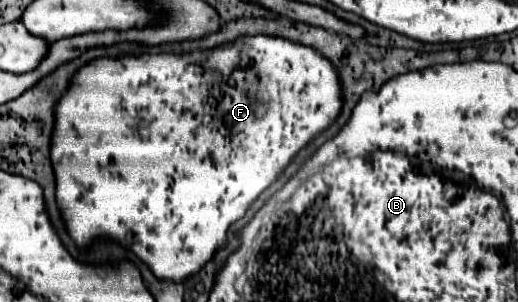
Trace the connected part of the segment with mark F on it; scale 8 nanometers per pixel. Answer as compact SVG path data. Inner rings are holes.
M270 36L246 38L246 42L240 38L232 44L209 51L207 60L200 60L194 56L174 56L174 54L126 56L120 60L98 58L80 68L72 82L74 84L66 90L62 102L56 104L56 126L52 134L52 166L56 174L56 196L68 226L68 234L80 248L86 248L98 236L132 242L130 250L142 262L146 262L158 278L170 278L174 282L182 282L184 278L188 278L188 274L198 272L204 266L204 262L208 262L214 256L216 248L226 244L228 226L244 216L244 212L247 212L260 193L277 180L283 169L294 158L294 154L300 148L304 148L314 138L314 134L324 130L336 118L342 106L338 72L324 56L320 56L316 50L310 50L308 46Z

